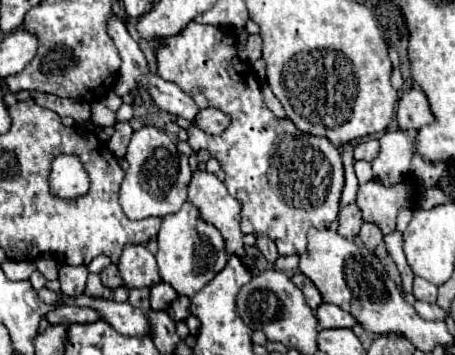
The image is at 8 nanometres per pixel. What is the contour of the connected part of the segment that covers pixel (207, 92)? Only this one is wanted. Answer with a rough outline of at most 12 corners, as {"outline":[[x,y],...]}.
{"outline":[[234,30],[158,38],[158,74],[218,136],[190,128],[242,202],[242,232],[302,254],[338,218],[328,138],[266,108]]}

